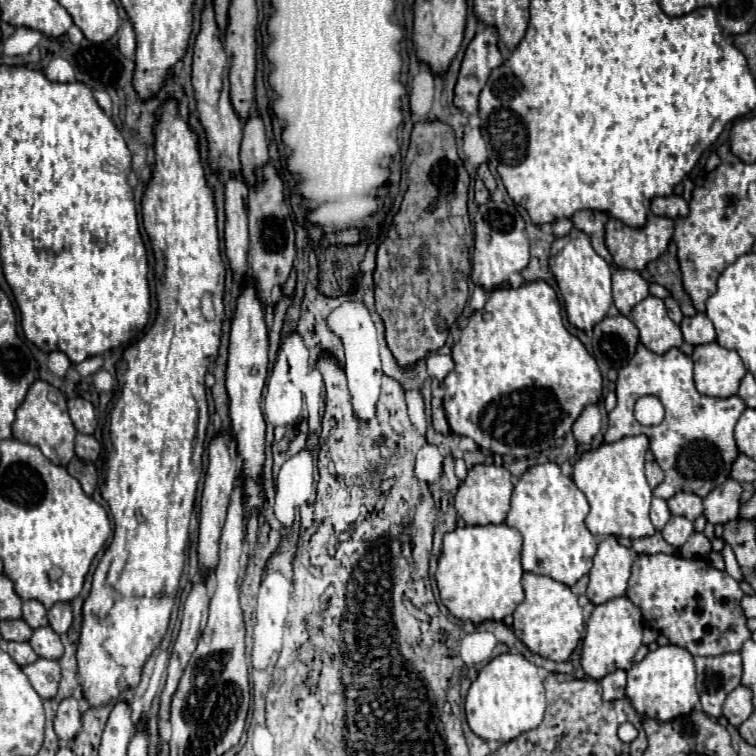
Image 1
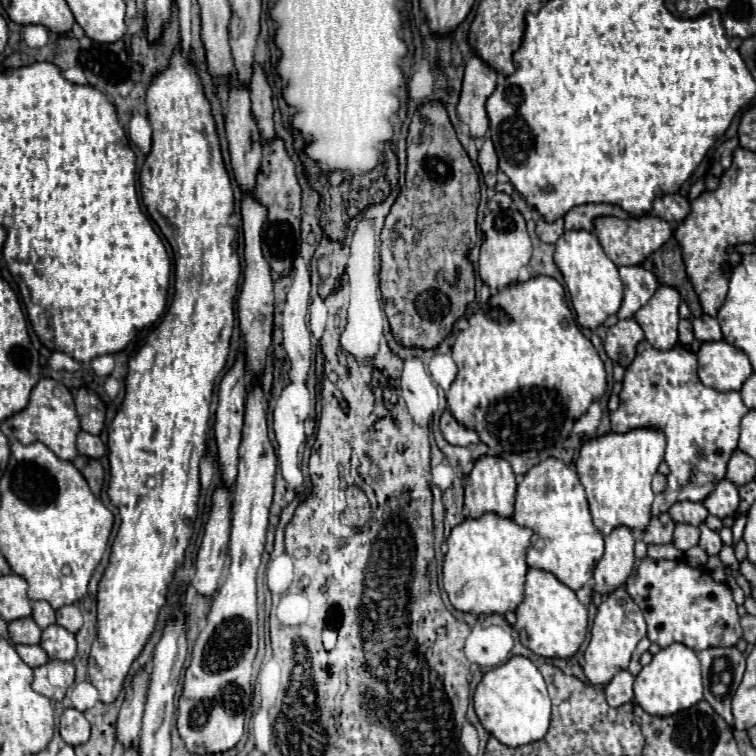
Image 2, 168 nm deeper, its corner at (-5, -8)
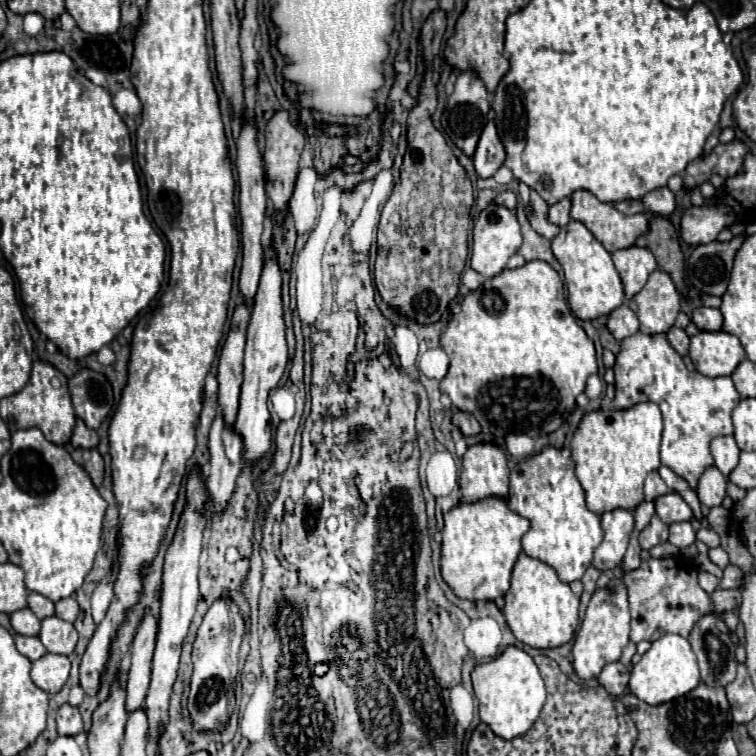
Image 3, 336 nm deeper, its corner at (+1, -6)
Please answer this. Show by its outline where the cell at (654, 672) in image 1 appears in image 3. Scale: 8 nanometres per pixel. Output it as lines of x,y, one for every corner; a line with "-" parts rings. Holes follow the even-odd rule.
664,634
662,638
654,640
650,650
642,656
642,660
638,664
634,664
634,668
630,672
628,690
642,702
646,702
650,706
660,706
660,704
666,704
674,698
688,694
698,684
700,684
698,664
696,664
696,656
694,656
688,640
678,634

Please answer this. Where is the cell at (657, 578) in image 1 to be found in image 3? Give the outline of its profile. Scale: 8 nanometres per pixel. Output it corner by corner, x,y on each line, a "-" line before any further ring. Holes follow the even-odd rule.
648,558
636,570
624,574
624,584
628,588
630,612
632,612
632,630
630,640
654,642
664,634
680,634
684,638
690,636
694,624
706,616
714,614
712,598
698,584
696,576
698,568
680,558

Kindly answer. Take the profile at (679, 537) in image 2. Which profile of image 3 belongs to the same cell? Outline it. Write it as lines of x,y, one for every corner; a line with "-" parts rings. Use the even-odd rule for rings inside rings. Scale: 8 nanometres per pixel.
676,522
670,526
670,544
674,544
676,548
686,548
694,544
694,540
696,532
690,522

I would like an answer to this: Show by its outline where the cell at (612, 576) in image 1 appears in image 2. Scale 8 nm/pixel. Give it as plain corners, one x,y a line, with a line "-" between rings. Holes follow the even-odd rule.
626,526
614,528
606,540
606,552
594,568
594,592
608,594
622,586
634,568
634,530

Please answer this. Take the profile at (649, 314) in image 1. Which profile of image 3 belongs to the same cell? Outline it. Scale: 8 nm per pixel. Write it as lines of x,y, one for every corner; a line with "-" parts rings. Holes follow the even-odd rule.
654,270
648,284
630,300
628,306
640,320
640,332
666,334
680,312
680,296
670,276
662,270

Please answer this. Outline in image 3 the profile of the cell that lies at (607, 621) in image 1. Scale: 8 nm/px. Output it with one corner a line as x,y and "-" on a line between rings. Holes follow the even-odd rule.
612,578
606,588
596,590
586,616
582,620
582,628
576,636
572,656
574,656
574,670
582,680
592,680
598,678
602,668
610,662
618,662
624,646
628,644
630,636
630,608
628,608
628,596
626,596
626,586
620,578

